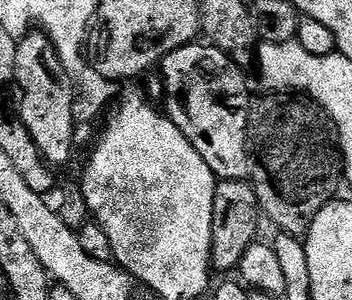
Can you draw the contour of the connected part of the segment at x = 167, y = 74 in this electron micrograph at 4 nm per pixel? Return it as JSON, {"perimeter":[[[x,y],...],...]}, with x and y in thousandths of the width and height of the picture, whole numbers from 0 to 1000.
{"perimeter":[[[568,140],[531,143],[526,157],[486,170],[466,193],[460,233],[466,233],[466,343],[477,353],[472,380],[489,400],[489,413],[551,483],[574,537],[597,550],[616,600],[702,600],[710,583],[710,520],[693,460],[702,453],[710,407],[705,353],[716,343],[713,323],[705,320],[705,263],[662,187],[642,180],[639,170],[622,170],[616,157],[588,140],[580,140],[582,147]]]}

